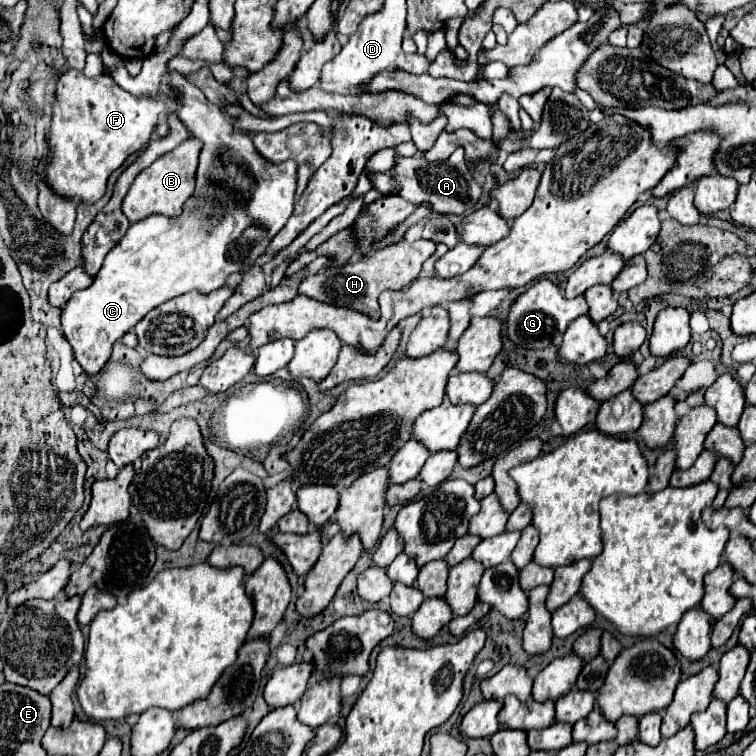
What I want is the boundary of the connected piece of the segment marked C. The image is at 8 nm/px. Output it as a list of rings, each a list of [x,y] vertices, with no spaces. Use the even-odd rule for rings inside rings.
[[[166,73],[166,83],[172,89],[182,89],[178,117],[186,129],[190,129],[192,137],[202,141],[194,197],[186,201],[180,217],[150,215],[144,221],[130,225],[126,235],[106,255],[92,285],[74,293],[62,307],[60,321],[64,337],[72,345],[74,359],[90,377],[100,373],[110,359],[112,345],[150,309],[156,309],[182,293],[190,293],[192,289],[206,295],[222,287],[230,273],[248,269],[266,251],[272,237],[292,215],[296,163],[284,161],[272,165],[266,161],[256,153],[252,139],[238,131],[222,109],[210,103],[204,93],[190,85],[180,73]],[[218,161],[220,173],[216,167]],[[210,167],[214,183],[212,193],[206,195]]]

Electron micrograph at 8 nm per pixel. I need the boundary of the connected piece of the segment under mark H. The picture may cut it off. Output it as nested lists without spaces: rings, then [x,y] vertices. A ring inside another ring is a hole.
[[[398,241],[390,247],[378,249],[378,251],[370,251],[368,255],[360,257],[358,261],[348,261],[344,265],[330,265],[320,269],[316,275],[306,277],[300,287],[298,287],[298,295],[306,295],[310,299],[316,299],[320,303],[328,303],[328,305],[338,305],[338,307],[346,307],[346,309],[354,309],[360,313],[366,313],[374,319],[380,317],[380,307],[378,307],[378,295],[382,291],[398,291],[408,287],[420,273],[422,263],[430,257],[430,253],[434,253],[436,243],[434,241],[414,241],[414,243],[406,243],[406,241]]]

